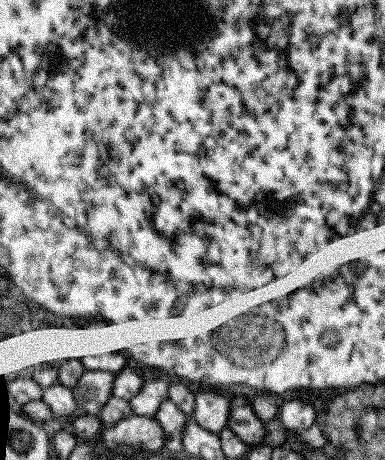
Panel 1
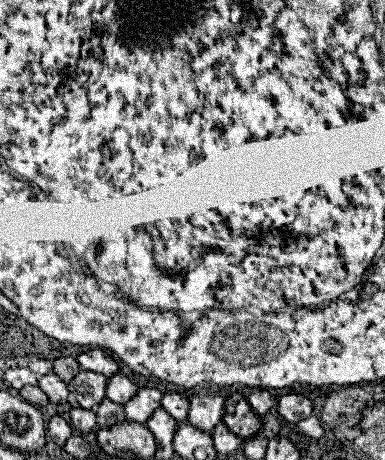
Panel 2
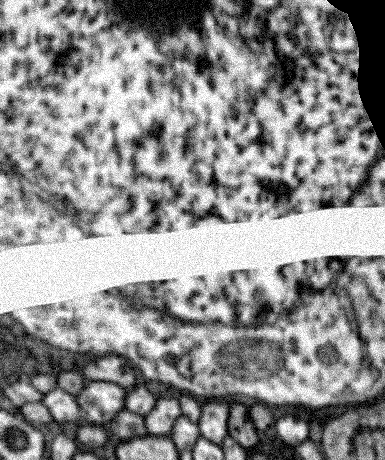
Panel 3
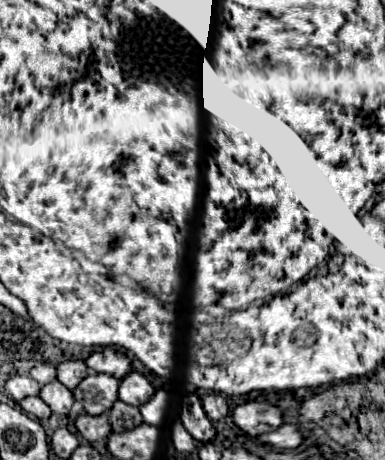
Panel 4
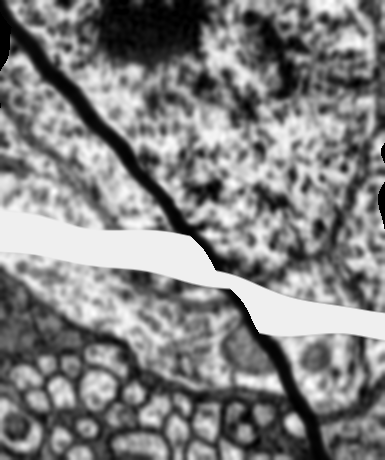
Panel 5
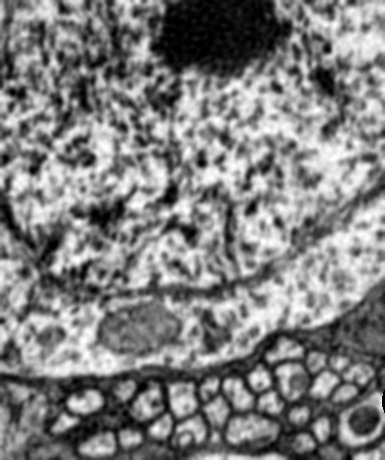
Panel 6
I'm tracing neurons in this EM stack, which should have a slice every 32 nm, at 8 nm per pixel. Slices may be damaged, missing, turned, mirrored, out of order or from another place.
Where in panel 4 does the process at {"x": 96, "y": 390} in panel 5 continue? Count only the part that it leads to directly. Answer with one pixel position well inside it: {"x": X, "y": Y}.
{"x": 96, "y": 393}

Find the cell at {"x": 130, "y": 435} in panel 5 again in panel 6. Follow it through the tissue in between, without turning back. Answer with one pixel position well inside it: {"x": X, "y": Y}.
{"x": 252, "y": 429}

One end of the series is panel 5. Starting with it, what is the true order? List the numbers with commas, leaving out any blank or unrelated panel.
5, 3, 6, 1, 2, 4

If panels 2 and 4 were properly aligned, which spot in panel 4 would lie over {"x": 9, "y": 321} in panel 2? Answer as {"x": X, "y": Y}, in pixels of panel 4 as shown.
{"x": 14, "y": 321}

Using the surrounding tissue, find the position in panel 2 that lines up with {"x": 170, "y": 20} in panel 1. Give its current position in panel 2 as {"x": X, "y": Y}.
{"x": 164, "y": 9}

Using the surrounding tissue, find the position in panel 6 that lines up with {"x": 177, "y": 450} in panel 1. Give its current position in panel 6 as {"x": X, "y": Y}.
{"x": 214, "y": 442}

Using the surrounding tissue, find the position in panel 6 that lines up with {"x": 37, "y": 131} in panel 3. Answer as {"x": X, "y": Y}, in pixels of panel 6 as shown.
{"x": 341, "y": 152}

